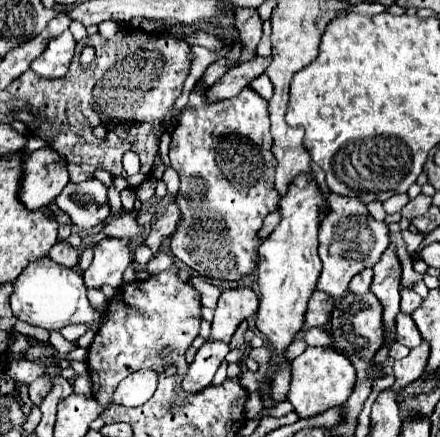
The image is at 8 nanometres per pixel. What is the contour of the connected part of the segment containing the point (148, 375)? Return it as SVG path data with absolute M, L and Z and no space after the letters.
M139 370L131 376L127 376L115 390L113 402L119 402L119 406L141 406L145 404L157 388L157 372L155 370Z

